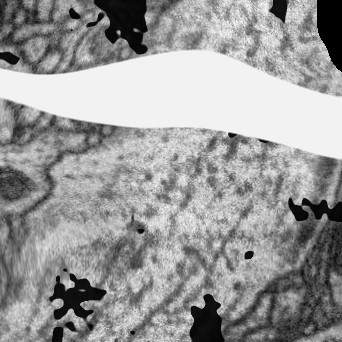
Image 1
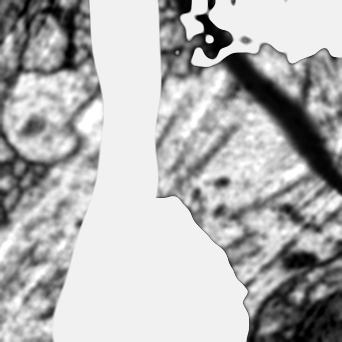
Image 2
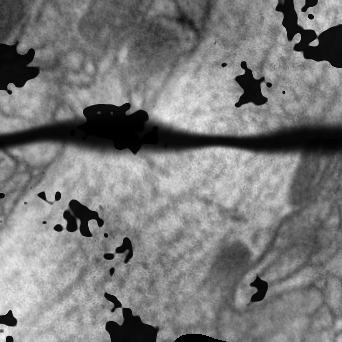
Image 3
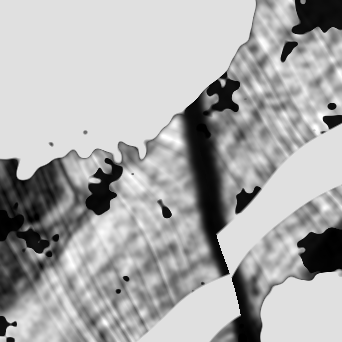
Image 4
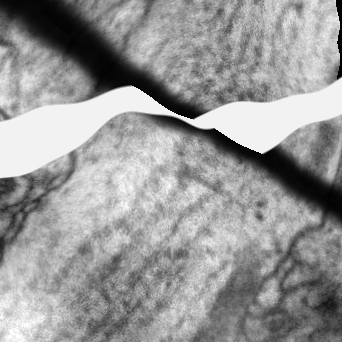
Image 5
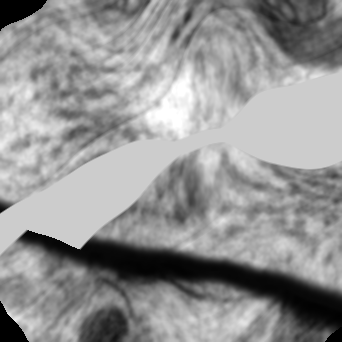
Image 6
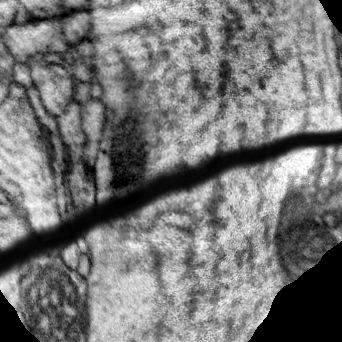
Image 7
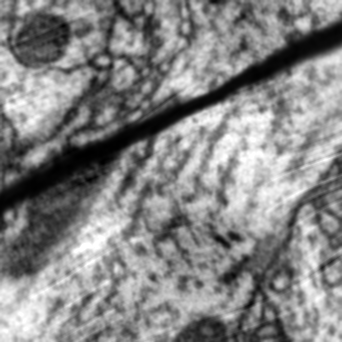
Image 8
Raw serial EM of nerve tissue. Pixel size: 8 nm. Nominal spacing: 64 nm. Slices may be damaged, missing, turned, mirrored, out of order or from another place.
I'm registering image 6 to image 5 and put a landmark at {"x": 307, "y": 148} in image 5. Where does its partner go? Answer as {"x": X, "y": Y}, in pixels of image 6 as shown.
{"x": 40, "y": 24}

